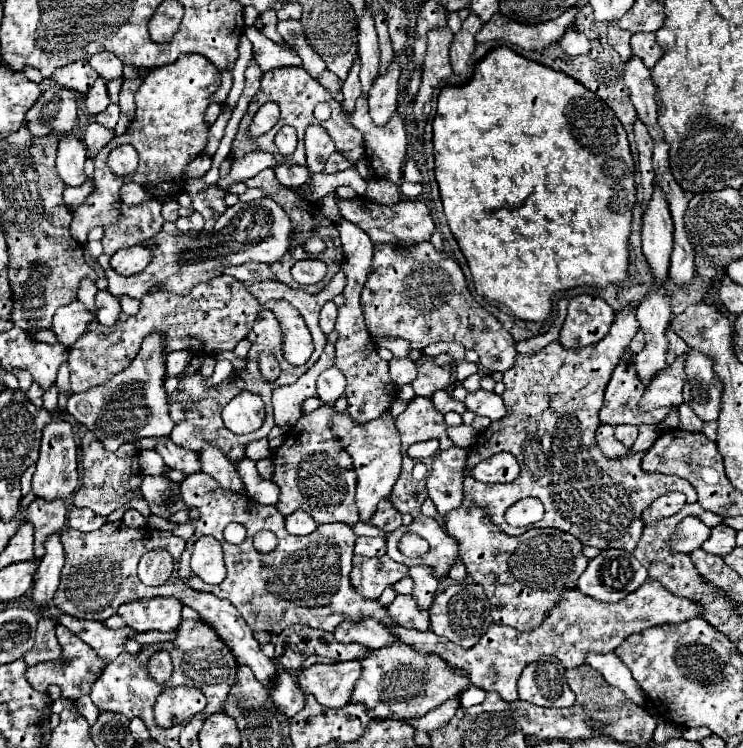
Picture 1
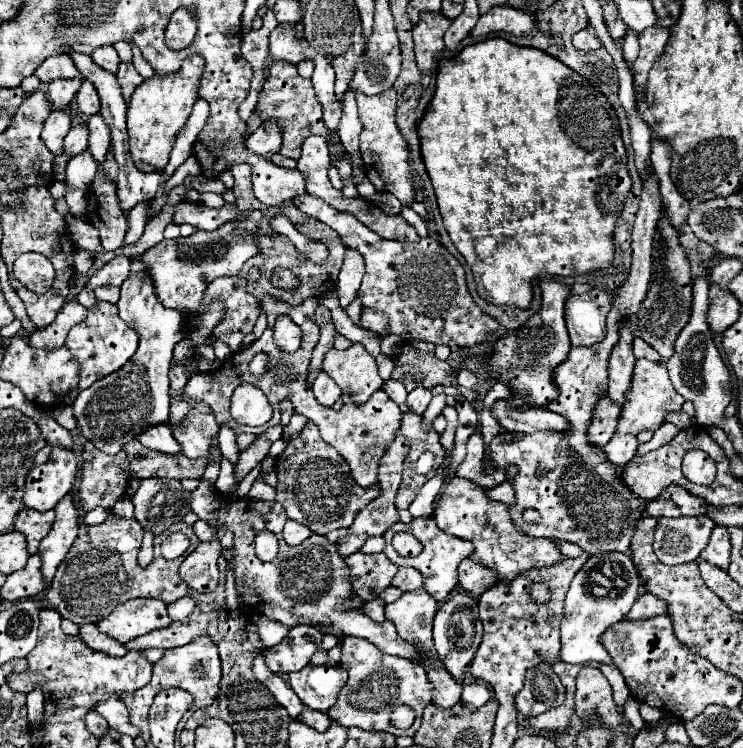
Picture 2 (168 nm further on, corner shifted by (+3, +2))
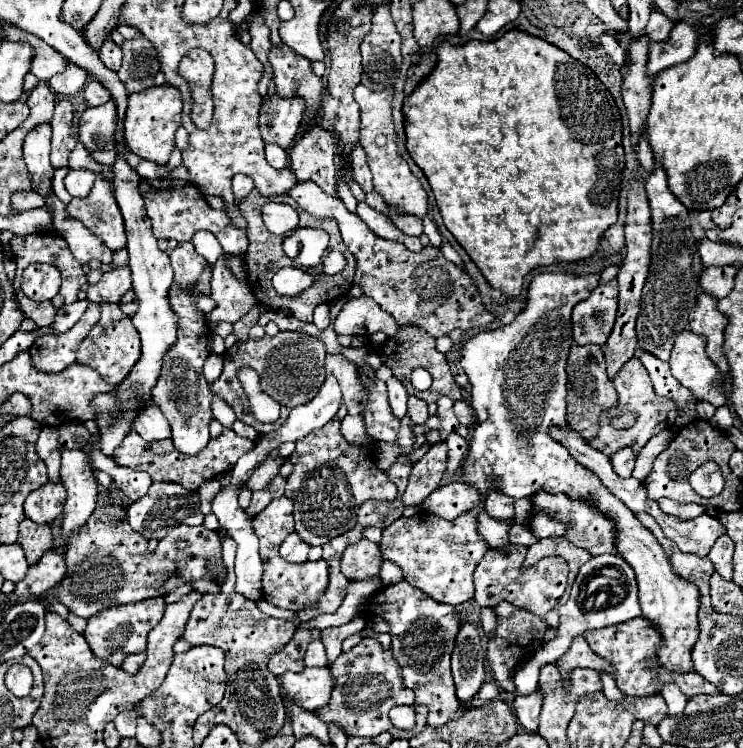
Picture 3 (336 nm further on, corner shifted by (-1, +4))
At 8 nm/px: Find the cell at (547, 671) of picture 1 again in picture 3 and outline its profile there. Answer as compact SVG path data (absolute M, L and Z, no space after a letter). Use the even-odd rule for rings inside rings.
M540 688L534 690L532 694L526 694L526 696L518 694L514 700L516 718L530 732L538 730L538 716L542 712L542 702L544 702L544 694Z

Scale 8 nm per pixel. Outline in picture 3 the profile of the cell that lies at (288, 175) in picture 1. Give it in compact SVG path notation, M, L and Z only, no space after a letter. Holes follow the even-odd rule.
M266 144L266 160L274 168L286 168L288 166L288 154L284 148L276 144Z

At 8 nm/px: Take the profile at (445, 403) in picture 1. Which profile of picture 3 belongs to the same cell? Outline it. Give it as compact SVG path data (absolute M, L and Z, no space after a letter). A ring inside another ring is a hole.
M418 396L408 398L408 414L414 424L424 424L428 420L428 402Z

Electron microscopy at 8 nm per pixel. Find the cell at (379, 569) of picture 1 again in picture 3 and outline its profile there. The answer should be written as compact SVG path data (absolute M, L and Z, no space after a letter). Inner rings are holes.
M362 538L360 542L348 546L342 554L342 574L348 580L364 580L364 578L376 578L380 574L382 566L382 552L380 546Z

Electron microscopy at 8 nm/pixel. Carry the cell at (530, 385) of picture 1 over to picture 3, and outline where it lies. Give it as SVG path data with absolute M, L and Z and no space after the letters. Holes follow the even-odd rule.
M538 490L536 494L532 494L530 500L532 500L532 514L548 512L552 518L566 524L564 538L568 538L572 544L588 550L592 556L616 552L616 524L614 524L614 520L610 516L606 516L604 512L600 512L590 500L574 500L574 498L566 498L566 494L548 494L544 490Z

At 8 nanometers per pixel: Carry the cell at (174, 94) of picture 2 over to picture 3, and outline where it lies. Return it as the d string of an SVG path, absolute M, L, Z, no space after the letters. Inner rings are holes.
M162 84L128 96L124 138L130 152L142 156L144 160L166 164L174 150L174 132L178 130L180 124L182 124L182 94L178 88Z

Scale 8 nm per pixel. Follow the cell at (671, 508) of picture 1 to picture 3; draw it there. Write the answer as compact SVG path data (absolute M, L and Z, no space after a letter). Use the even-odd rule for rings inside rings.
M660 498L658 506L662 512L672 514L672 516L682 518L682 520L692 520L692 518L704 514L704 508L700 504L678 504L678 502L672 502L668 498Z

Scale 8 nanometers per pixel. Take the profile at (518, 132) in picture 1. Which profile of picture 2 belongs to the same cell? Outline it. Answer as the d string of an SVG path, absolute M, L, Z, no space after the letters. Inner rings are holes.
M490 38L472 46L466 46L456 58L442 58L438 64L438 78L436 78L436 92L424 112L424 116L418 120L418 138L420 138L420 152L426 166L426 172L432 180L438 208L444 220L444 226L458 248L458 252L466 258L466 262L472 268L478 294L480 298L488 300L490 304L510 304L518 308L528 308L532 300L532 280L544 274L550 276L578 276L592 270L602 270L612 264L614 260L614 244L612 244L612 232L614 224L624 208L624 200L630 192L632 180L626 170L626 150L620 138L620 124L616 118L616 112L610 108L610 102L606 96L596 90L584 76L556 60L554 56L514 46L512 42L504 38Z

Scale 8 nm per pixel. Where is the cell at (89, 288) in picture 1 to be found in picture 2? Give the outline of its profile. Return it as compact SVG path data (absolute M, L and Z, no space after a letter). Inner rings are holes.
M76 250L74 252L74 268L78 274L88 274L88 270L94 264L94 256L86 250Z

